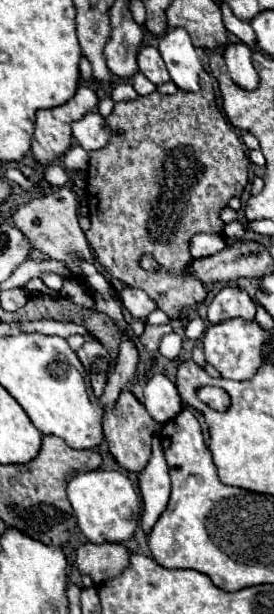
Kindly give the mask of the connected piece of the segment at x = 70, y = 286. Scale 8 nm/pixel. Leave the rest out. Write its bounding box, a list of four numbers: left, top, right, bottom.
[59,280,95,310]

